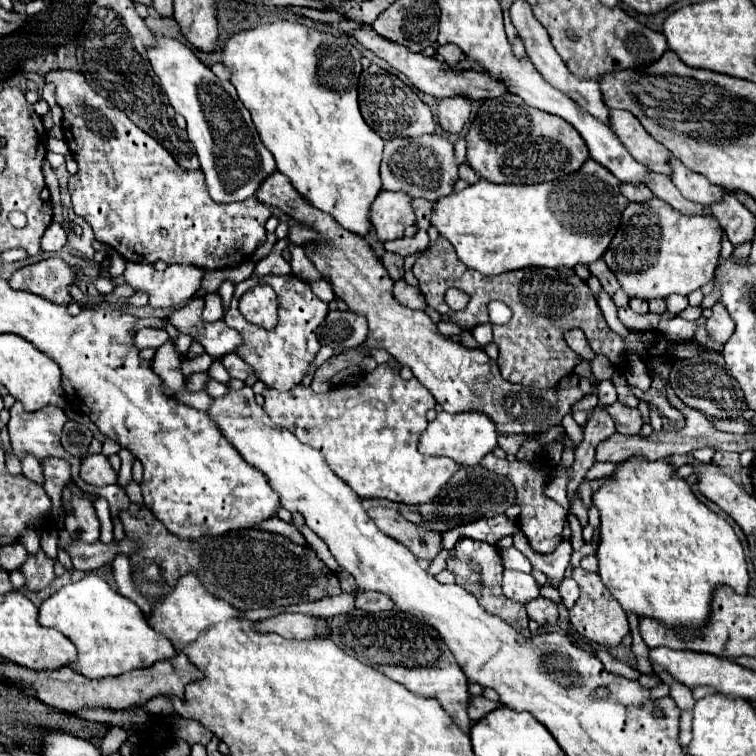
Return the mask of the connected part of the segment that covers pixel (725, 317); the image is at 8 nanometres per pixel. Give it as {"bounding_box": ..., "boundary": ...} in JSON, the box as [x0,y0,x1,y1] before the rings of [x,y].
{"bounding_box":[706,302,734,344],"boundary":[[[716,302],[716,304],[712,306],[712,312],[714,312],[712,318],[706,320],[706,328],[708,328],[710,336],[712,336],[716,342],[724,344],[724,342],[732,336],[732,332],[734,332],[734,322],[732,322],[730,314],[726,312],[724,304],[720,304],[720,302]]]}

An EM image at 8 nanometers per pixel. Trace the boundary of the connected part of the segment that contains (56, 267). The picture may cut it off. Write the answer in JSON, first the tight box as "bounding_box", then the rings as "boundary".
{"bounding_box":[8,258,76,306],"boundary":[[[48,258],[16,270],[8,284],[14,290],[32,292],[54,304],[68,306],[72,302],[68,288],[74,284],[74,280],[76,274],[72,272],[72,266],[68,266],[62,258]]]}

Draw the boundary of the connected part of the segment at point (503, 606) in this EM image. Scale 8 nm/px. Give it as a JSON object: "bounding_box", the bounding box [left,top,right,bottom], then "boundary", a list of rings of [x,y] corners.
{"bounding_box":[446,538,530,636],"boundary":[[[462,538],[450,550],[450,560],[446,562],[446,570],[456,576],[456,584],[458,586],[462,586],[466,592],[470,592],[472,596],[476,596],[476,600],[480,602],[480,606],[486,612],[490,612],[490,614],[500,616],[502,620],[506,620],[522,636],[530,636],[528,614],[526,614],[524,606],[518,604],[518,602],[514,602],[514,600],[508,600],[502,594],[502,572],[504,572],[504,566],[502,566],[502,560],[500,560],[500,554],[498,554],[498,548],[496,546],[486,544],[486,542],[480,542],[480,540]]]}

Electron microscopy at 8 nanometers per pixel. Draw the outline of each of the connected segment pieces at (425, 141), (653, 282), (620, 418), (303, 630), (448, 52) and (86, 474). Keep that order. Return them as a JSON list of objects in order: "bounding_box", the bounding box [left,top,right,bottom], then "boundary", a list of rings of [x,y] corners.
[{"bounding_box":[380,134,458,202],"boundary":[[[426,134],[420,138],[392,138],[384,146],[380,174],[384,190],[406,192],[412,198],[424,198],[436,202],[440,196],[452,194],[454,184],[458,180],[454,144],[440,134]]]},{"bounding_box":[604,196,724,300],"boundary":[[[656,196],[648,200],[646,204],[628,202],[628,206],[622,212],[618,232],[604,254],[604,262],[618,276],[622,290],[626,290],[630,298],[642,296],[646,300],[652,300],[652,298],[666,298],[670,294],[686,296],[702,288],[710,280],[714,280],[714,270],[718,266],[718,256],[722,248],[722,234],[724,234],[724,228],[712,214],[710,216],[686,216],[670,208],[670,204],[666,204],[664,200],[658,200]]]},{"bounding_box":[608,402,644,434],"boundary":[[[620,402],[608,406],[608,414],[612,416],[618,434],[638,434],[644,424],[644,418],[638,408],[628,408]]]},{"bounding_box":[256,612,316,638],"boundary":[[[282,612],[278,616],[270,616],[256,624],[258,632],[262,634],[280,634],[282,638],[316,638],[316,620],[314,616],[304,614],[290,614]]]},{"bounding_box":[438,44,464,66],"boundary":[[[452,44],[440,46],[440,48],[438,48],[438,54],[444,58],[444,62],[446,62],[448,66],[456,66],[456,64],[458,64],[458,62],[464,58],[462,50],[460,50],[458,46],[452,46]]]},{"bounding_box":[80,454,116,486],"boundary":[[[94,454],[82,460],[80,478],[90,486],[108,486],[116,484],[116,472],[112,470],[110,462],[102,454]]]}]

